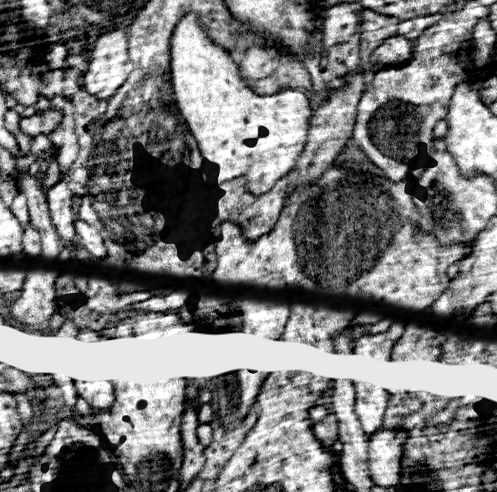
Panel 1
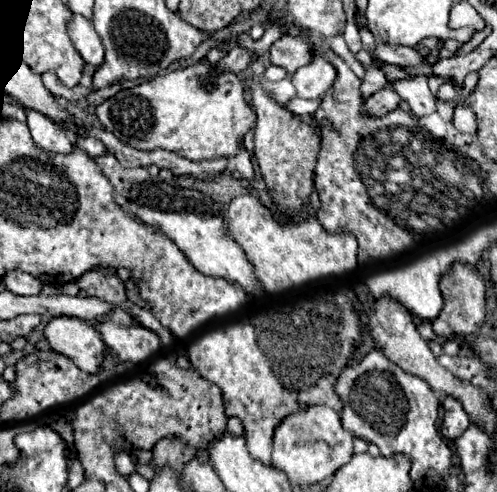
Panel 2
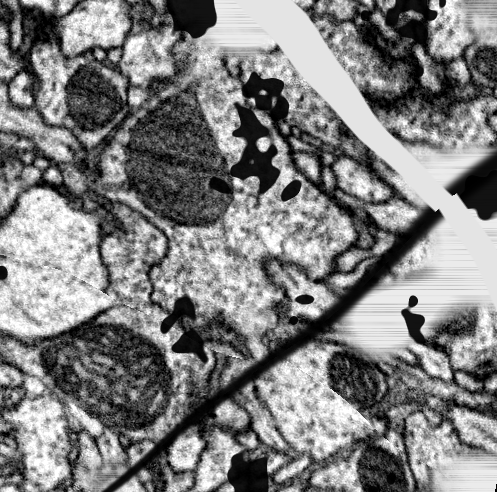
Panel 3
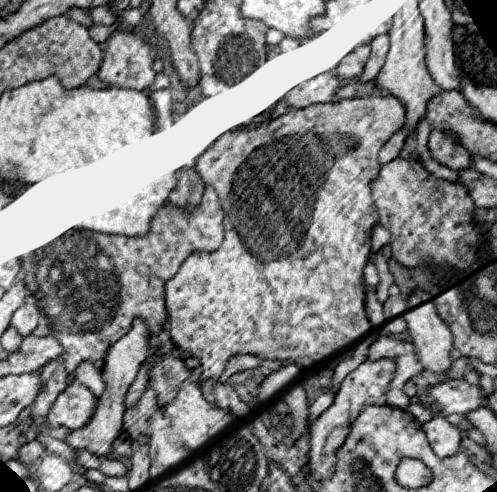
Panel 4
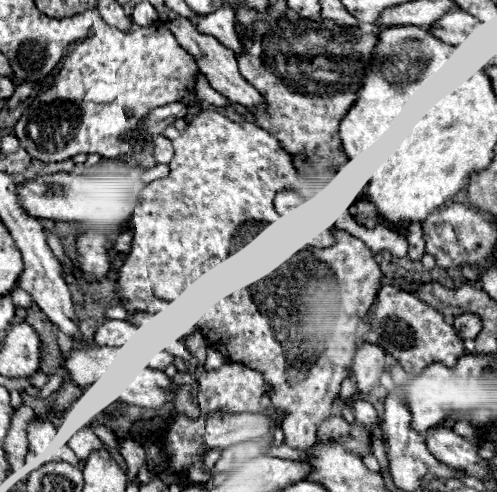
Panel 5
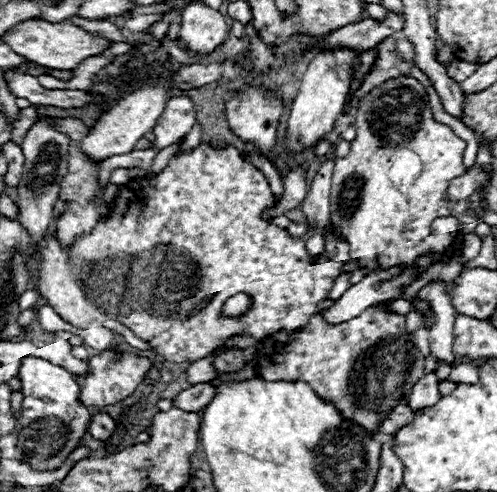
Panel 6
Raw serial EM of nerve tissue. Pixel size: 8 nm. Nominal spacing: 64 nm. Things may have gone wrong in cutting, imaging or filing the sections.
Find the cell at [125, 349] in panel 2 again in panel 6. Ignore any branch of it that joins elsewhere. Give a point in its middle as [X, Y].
[178, 117]

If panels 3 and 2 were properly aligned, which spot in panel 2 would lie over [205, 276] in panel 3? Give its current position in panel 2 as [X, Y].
[303, 260]

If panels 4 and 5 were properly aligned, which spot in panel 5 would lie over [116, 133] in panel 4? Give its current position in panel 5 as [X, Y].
[398, 189]

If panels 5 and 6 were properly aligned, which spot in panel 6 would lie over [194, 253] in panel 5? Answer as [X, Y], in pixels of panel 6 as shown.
[197, 208]

